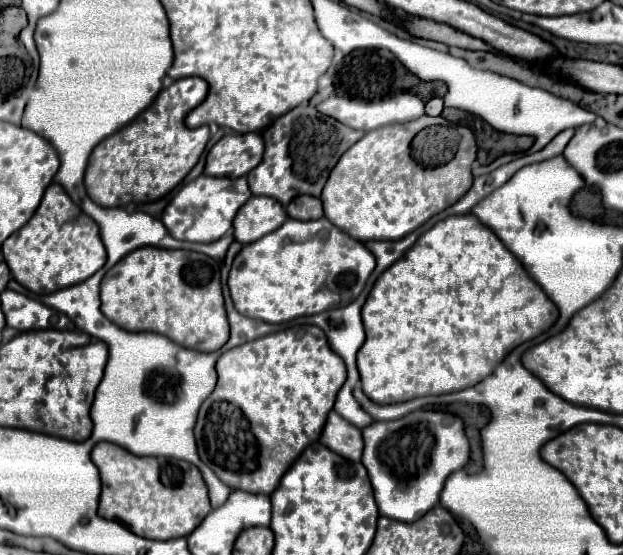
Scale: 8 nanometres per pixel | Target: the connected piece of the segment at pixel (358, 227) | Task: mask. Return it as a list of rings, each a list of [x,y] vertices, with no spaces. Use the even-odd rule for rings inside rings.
[[[423,116],[423,120],[417,118],[405,124],[391,124],[391,126],[371,130],[359,140],[359,144],[355,144],[355,148],[351,148],[351,152],[343,154],[343,160],[339,160],[339,164],[335,166],[335,172],[331,172],[321,194],[325,218],[331,220],[331,224],[335,224],[337,228],[343,228],[343,232],[347,232],[349,236],[355,236],[355,240],[361,240],[361,242],[395,240],[411,234],[421,224],[425,224],[431,216],[443,212],[445,208],[449,208],[469,192],[473,184],[471,164],[477,156],[477,144],[475,144],[473,132],[469,128],[467,132],[463,132],[463,140],[459,142],[459,152],[451,162],[439,168],[419,168],[419,164],[415,164],[415,160],[411,160],[409,156],[409,144],[415,138],[415,132],[425,128],[425,118],[427,116]]]

